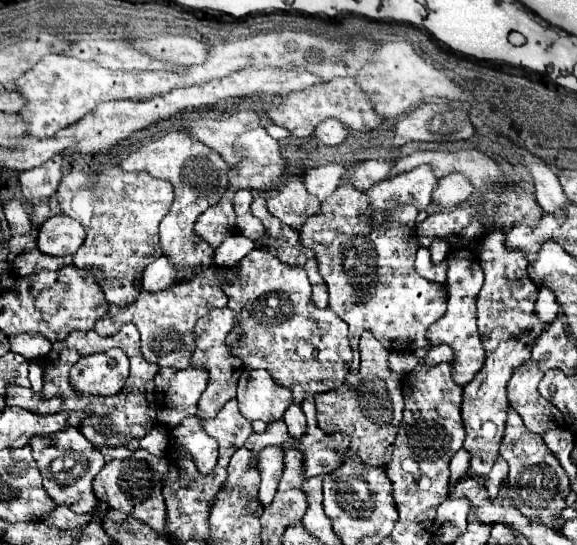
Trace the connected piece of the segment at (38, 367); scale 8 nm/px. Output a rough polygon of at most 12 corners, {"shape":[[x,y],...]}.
{"shape":[[40,360],[29,362],[31,389],[41,394],[44,365]]}

